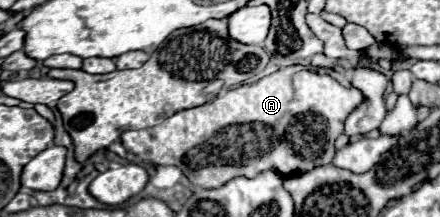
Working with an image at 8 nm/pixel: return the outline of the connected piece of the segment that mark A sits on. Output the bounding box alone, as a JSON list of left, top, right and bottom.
[121,66,363,188]

